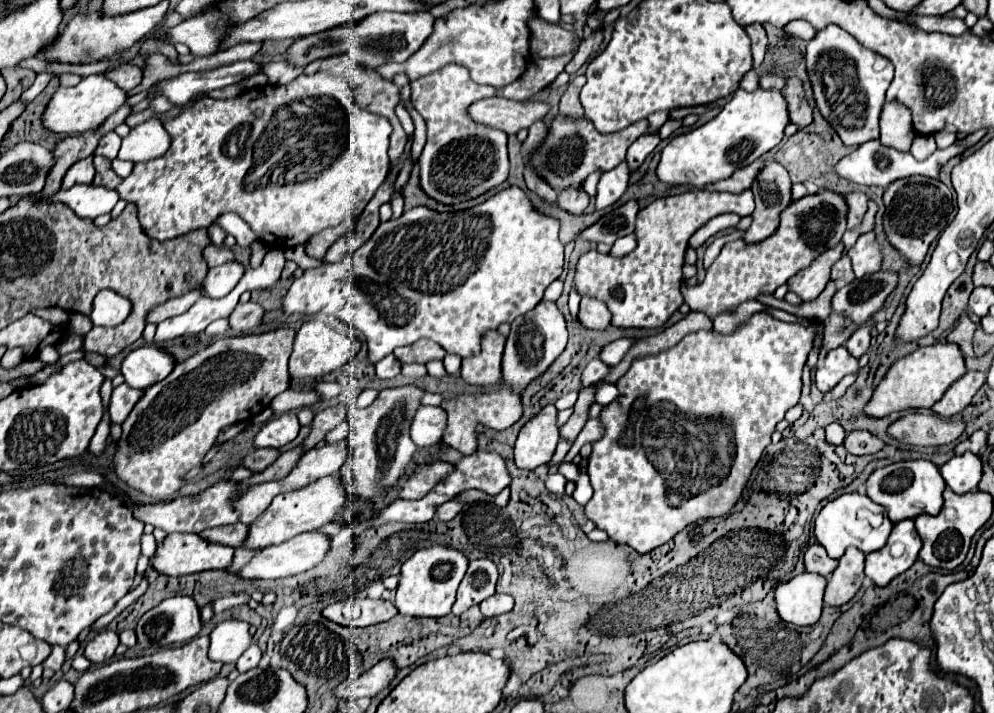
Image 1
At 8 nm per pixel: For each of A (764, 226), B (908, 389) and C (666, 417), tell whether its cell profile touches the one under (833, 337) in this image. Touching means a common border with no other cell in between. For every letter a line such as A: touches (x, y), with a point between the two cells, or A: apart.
A: apart
B: apart
C: touches (823, 330)

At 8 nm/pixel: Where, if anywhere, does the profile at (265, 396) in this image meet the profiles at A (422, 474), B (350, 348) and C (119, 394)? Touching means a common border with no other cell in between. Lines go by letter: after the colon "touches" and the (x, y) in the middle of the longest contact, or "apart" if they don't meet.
A: apart
B: touches (291, 353)
C: touches (133, 406)

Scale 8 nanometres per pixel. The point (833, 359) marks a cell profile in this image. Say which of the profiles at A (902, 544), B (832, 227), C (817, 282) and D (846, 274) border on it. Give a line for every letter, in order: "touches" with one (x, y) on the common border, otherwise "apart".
A: apart
B: apart
C: apart
D: apart

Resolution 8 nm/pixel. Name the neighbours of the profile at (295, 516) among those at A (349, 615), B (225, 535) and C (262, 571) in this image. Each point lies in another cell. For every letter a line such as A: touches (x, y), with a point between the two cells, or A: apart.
A: apart
B: touches (246, 536)
C: touches (291, 537)

